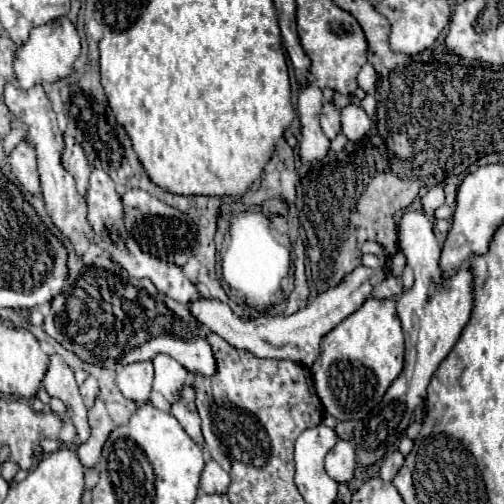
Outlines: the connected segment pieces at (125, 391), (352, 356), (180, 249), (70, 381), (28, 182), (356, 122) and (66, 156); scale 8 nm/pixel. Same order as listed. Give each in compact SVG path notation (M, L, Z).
M142 361L142 363L130 363L124 365L116 371L116 385L120 389L120 393L136 403L146 403L150 397L150 389L152 389L152 363L150 361Z
M370 297L356 313L324 335L320 357L312 365L312 377L326 413L338 421L348 421L366 417L382 401L386 389L400 375L402 365L404 333L396 315L396 301Z
M126 189L122 193L122 205L124 205L126 229L128 229L128 233L132 233L132 237L136 237L136 241L140 241L140 245L146 253L158 257L160 261L168 261L168 263L174 263L180 267L190 257L196 255L198 229L196 229L196 223L188 215L158 201L156 197L152 197L150 193L146 193L142 189Z
M50 355L48 357L48 369L44 375L44 389L50 393L50 397L58 397L66 403L68 407L68 419L74 423L78 431L78 439L86 441L90 435L90 425L86 419L86 407L78 391L78 383L74 379L74 371L64 363L60 355Z
M22 141L8 157L12 173L18 177L18 183L22 185L24 191L30 195L40 193L40 181L38 181L38 171L36 171L36 153L34 149Z
M346 105L342 109L342 133L350 139L350 141L358 141L362 139L368 129L370 129L370 117L366 115L366 111L358 105Z
M64 137L64 153L62 153L62 163L64 163L64 169L74 177L76 181L76 189L80 195L86 193L88 189L88 177L90 177L90 165L86 161L86 155L84 155L84 149L78 145L76 139L72 137Z

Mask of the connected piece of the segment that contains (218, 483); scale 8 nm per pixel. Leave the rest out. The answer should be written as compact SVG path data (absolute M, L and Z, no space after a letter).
M210 459L202 471L200 489L204 493L226 493L228 485L230 485L230 475L214 459Z

